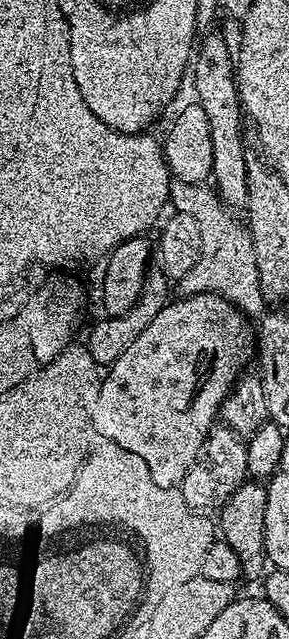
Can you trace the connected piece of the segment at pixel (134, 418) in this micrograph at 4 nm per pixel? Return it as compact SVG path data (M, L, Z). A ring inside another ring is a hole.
M205 295L179 302L179 305L167 304L165 311L145 322L143 333L129 342L131 345L115 359L110 374L96 389L101 398L95 419L101 429L100 435L115 438L121 449L140 455L152 479L165 489L181 486L192 462L203 452L206 437L215 428L217 421L214 420L220 416L222 404L256 353L251 322L225 298Z

